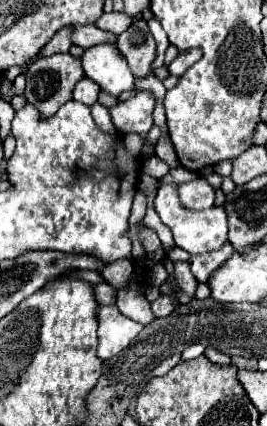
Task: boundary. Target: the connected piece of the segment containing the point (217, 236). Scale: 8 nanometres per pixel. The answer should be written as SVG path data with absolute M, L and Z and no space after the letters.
M168 183L168 189L166 187L158 189L156 199L154 199L154 209L156 209L158 217L162 219L162 223L170 227L176 247L182 247L190 255L216 251L218 247L222 247L228 241L228 223L226 223L224 209L222 207L210 207L204 211L186 209L178 197L178 185L176 183Z

